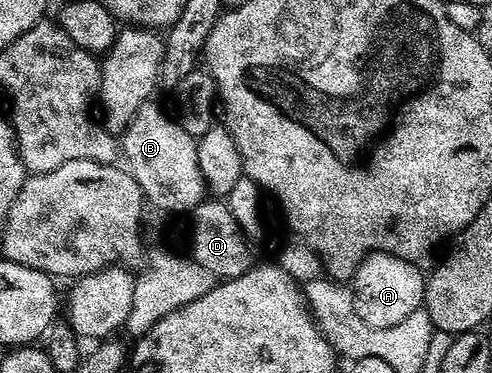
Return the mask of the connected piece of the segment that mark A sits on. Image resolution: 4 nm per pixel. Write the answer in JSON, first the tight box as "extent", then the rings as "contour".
{"extent":[351,252,425,328],"contour":[[[370,252],[369,256],[357,267],[351,282],[354,290],[356,308],[359,314],[369,320],[375,327],[389,328],[403,322],[411,313],[422,307],[425,294],[425,278],[422,267],[407,262],[397,255],[386,252]]]}

